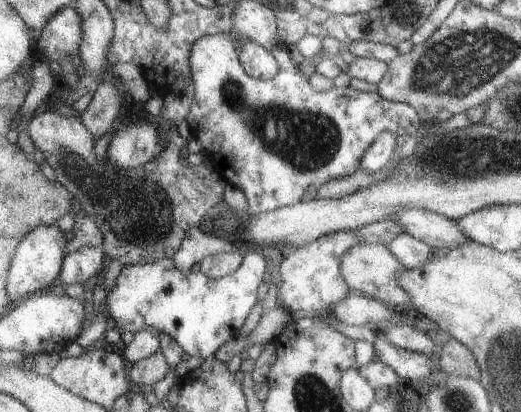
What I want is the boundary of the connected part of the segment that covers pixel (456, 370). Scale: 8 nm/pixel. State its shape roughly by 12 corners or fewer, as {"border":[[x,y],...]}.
{"border":[[450,338],[439,357],[449,375],[479,379],[473,351]]}

